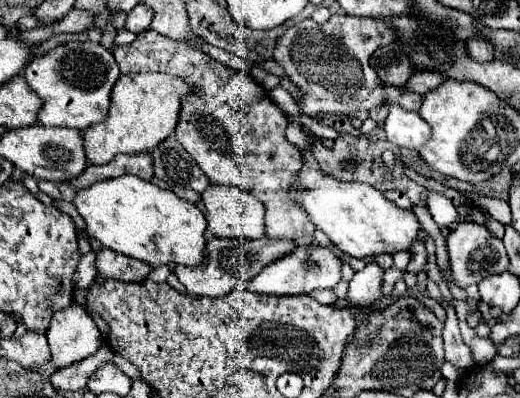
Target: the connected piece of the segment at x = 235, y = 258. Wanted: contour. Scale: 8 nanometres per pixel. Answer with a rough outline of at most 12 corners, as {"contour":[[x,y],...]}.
{"contour":[[293,240],[207,242],[203,264],[175,266],[191,296],[247,290]]}

